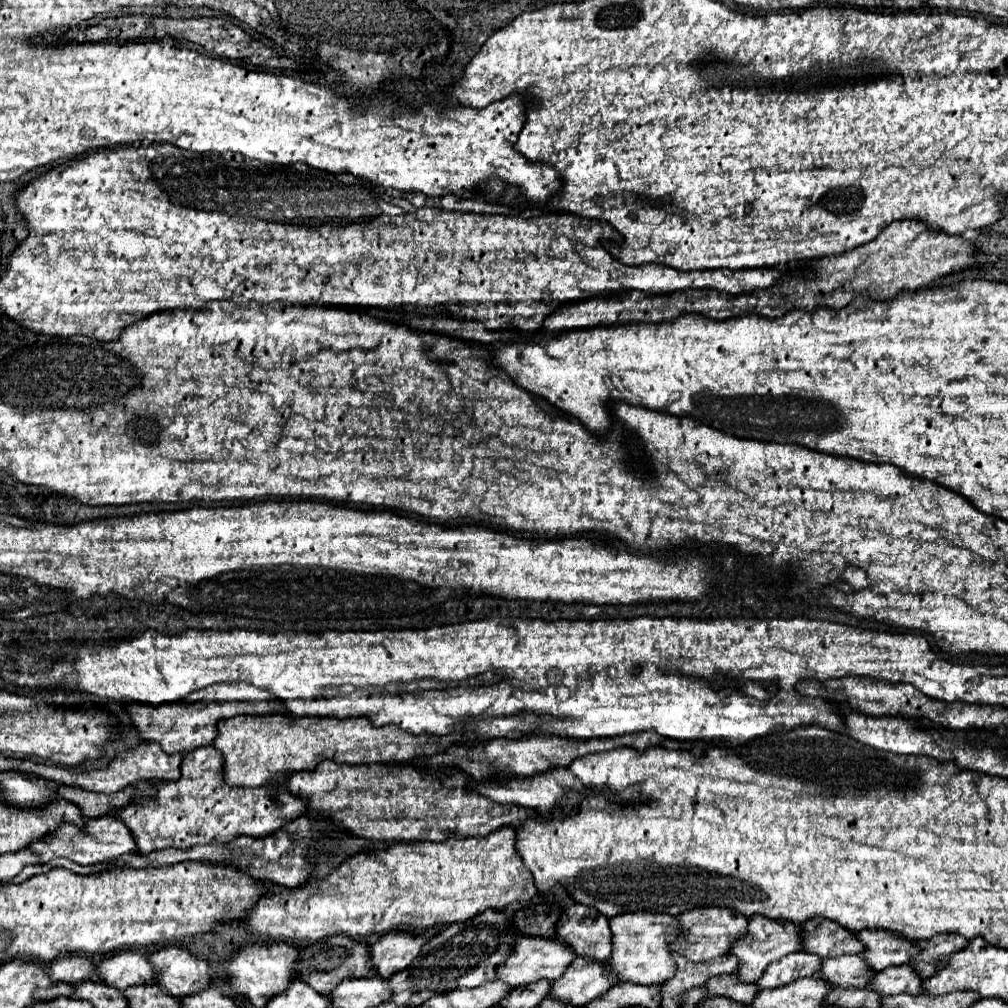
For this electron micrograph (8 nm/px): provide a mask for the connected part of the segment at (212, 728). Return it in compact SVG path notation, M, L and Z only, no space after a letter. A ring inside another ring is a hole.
M234 682L234 684L216 684L210 686L208 690L206 688L198 690L180 702L160 704L160 706L126 704L124 710L130 716L140 738L148 742L158 742L166 754L178 754L212 744L212 740L216 738L216 722L224 718L224 708L222 708L224 702L236 702L236 700L270 700L270 696L268 692L262 692L250 684Z

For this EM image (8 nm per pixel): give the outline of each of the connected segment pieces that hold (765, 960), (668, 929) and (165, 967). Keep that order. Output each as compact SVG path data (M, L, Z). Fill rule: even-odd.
M752 916L750 924L748 924L746 938L734 942L730 954L738 956L738 960L740 960L740 966L736 970L740 974L740 980L742 982L756 982L764 974L768 964L772 964L774 960L778 960L778 958L782 958L786 954L800 952L802 948L804 946L802 946L802 930L800 930L800 926L782 924L778 920L770 920L770 918L764 918L764 916Z
M624 912L610 918L612 930L612 956L608 960L610 970L620 982L634 984L662 984L676 974L676 962L672 956L672 942L680 936L680 922L670 914L652 912Z
M162 948L150 956L158 970L156 982L176 998L186 994L198 994L212 984L210 964L192 956L184 948Z

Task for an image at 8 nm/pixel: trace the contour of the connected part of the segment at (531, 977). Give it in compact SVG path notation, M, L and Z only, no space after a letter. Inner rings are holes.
M518 936L518 942L514 944L514 954L498 968L498 978L506 982L512 988L526 986L530 982L538 982L540 978L556 980L566 972L566 966L576 958L574 950L566 946L564 942L554 942L554 938L538 938L538 936Z

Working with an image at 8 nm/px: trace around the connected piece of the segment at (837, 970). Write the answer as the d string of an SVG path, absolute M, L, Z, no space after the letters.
M838 956L824 960L820 976L842 988L866 988L874 978L874 972L870 966L866 966L866 960L862 960L862 956Z

